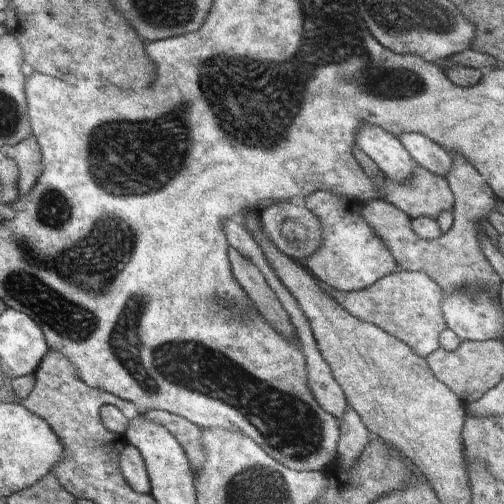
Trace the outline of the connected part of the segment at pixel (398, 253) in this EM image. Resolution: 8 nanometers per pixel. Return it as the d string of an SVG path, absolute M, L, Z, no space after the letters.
M450 152L450 156L453 158L453 167L445 179L448 181L455 198L452 210L453 225L447 233L437 237L436 241L425 241L418 238L410 227L409 216L392 203L381 201L380 199L363 202L360 212L361 217L364 217L364 220L373 228L373 231L376 231L377 235L385 242L385 247L388 247L394 260L402 270L425 272L443 290L445 295L452 295L462 290L466 293L484 293L489 291L489 296L498 299L498 302L500 302L499 292L503 280L496 274L491 262L484 256L481 245L481 233L484 231L480 224L480 220L488 219L494 211L497 211L497 198L484 180L484 177L462 155Z

